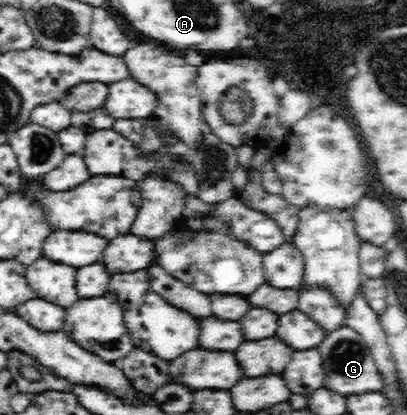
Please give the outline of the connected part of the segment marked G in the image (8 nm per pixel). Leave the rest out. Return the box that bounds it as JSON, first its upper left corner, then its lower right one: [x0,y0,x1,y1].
[317,325,389,397]

